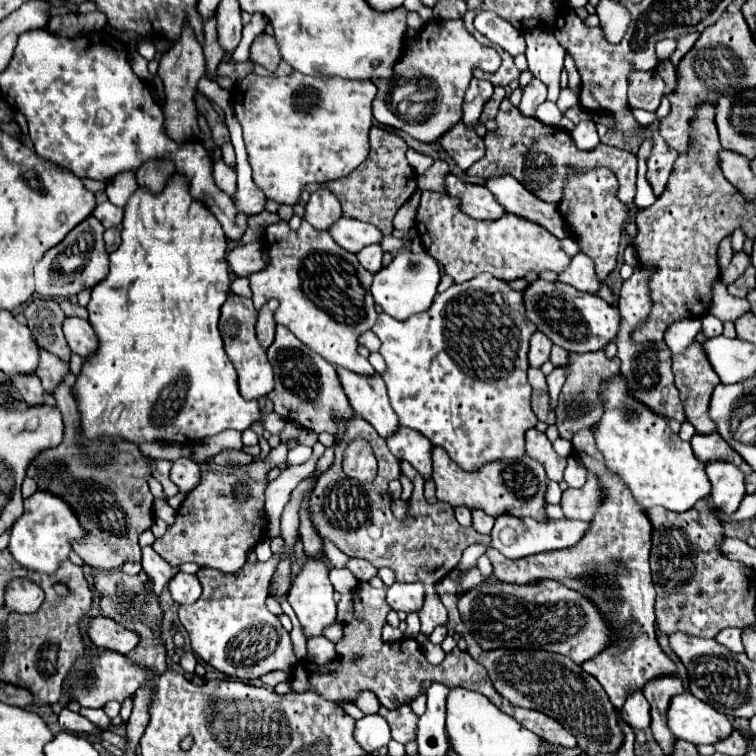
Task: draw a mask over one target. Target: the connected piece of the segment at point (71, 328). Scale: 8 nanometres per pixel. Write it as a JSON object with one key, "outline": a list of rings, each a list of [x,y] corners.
{"outline":[[[65,318],[63,332],[67,338],[67,344],[73,352],[77,352],[81,358],[87,358],[97,348],[97,336],[91,328],[91,324],[83,318]]]}

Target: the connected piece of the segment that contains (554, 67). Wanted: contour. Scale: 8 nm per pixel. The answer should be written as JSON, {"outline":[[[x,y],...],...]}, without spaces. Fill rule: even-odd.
{"outline":[[[535,28],[525,34],[525,40],[529,70],[547,86],[547,98],[555,102],[559,96],[559,76],[563,70],[565,50],[555,42],[551,28]]]}

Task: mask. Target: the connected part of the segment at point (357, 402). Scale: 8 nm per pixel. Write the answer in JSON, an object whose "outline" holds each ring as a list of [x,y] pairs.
{"outline":[[[335,366],[335,370],[353,412],[359,418],[367,420],[377,430],[379,436],[383,438],[391,436],[399,426],[399,420],[389,404],[387,388],[381,374],[361,376],[357,372],[351,372],[339,366]]]}

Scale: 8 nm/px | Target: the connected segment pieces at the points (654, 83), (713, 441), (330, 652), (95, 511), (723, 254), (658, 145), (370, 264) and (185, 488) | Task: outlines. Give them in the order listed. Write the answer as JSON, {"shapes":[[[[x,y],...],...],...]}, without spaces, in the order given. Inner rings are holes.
{"shapes":[[[[639,70],[629,74],[629,106],[655,112],[659,108],[663,92],[665,82],[655,70]]],[[[713,432],[713,436],[693,436],[691,438],[691,448],[695,452],[695,456],[701,462],[731,462],[735,464],[745,476],[749,476],[753,470],[745,464],[745,460],[741,460],[741,456],[737,456],[737,452],[733,452],[733,448],[729,448],[729,444],[725,444],[721,440],[721,436],[717,436],[717,432]]],[[[315,636],[315,638],[309,638],[307,640],[307,660],[315,662],[315,664],[329,664],[337,658],[337,652],[335,652],[335,644],[329,642],[327,638],[323,636]]],[[[61,384],[61,414],[65,422],[65,438],[57,448],[49,448],[41,452],[27,468],[27,476],[31,476],[39,488],[49,488],[49,492],[57,492],[77,508],[77,516],[81,516],[81,524],[89,536],[85,540],[77,540],[73,550],[83,558],[85,564],[97,570],[115,570],[125,562],[141,562],[141,546],[139,536],[153,526],[153,494],[149,490],[149,476],[153,460],[143,456],[135,444],[117,444],[117,460],[105,464],[105,468],[89,468],[89,464],[81,464],[77,460],[77,448],[73,448],[73,428],[77,428],[77,406],[73,404],[73,396],[69,386]]],[[[731,234],[719,244],[719,256],[717,256],[717,262],[719,262],[719,270],[725,272],[729,262],[733,258],[733,250],[731,250]]],[[[645,134],[645,138],[655,138],[655,146],[647,158],[647,180],[649,184],[653,186],[653,192],[657,196],[663,194],[663,190],[667,188],[667,182],[669,182],[669,176],[673,172],[673,164],[679,156],[677,150],[669,150],[669,146],[665,144],[665,140],[661,140],[659,134]]],[[[369,244],[357,252],[361,266],[365,266],[371,274],[381,268],[381,256],[383,256],[383,250],[379,244]]],[[[179,458],[171,466],[171,480],[177,484],[181,494],[189,494],[199,484],[199,464],[191,458]]]]}

